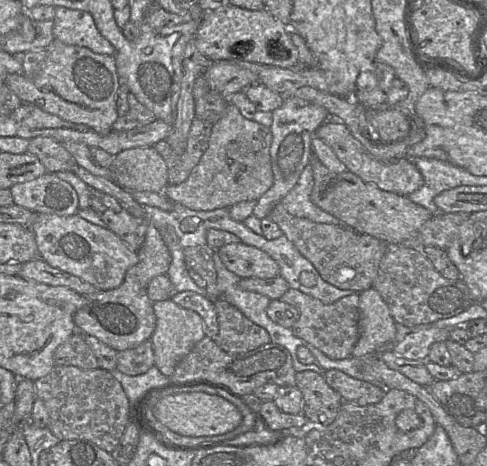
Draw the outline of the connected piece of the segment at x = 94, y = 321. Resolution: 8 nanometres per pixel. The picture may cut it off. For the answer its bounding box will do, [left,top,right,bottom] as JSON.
[74,222,171,351]

